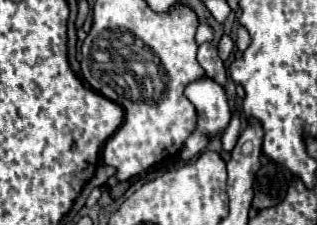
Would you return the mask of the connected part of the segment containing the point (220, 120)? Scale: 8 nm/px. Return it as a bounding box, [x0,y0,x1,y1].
[180,75,230,161]

